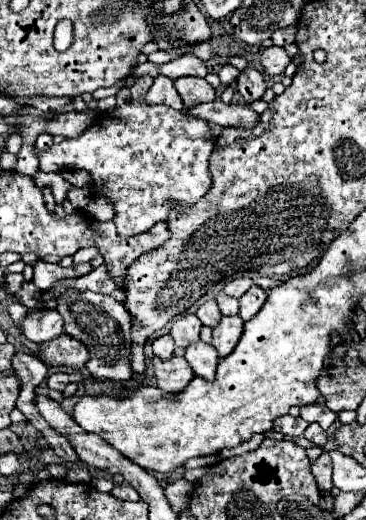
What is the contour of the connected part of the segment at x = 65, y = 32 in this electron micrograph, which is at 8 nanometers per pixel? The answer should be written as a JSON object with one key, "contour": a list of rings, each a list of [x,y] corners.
{"contour":[[[60,20],[56,24],[56,30],[54,30],[54,48],[58,52],[64,52],[70,48],[70,44],[74,42],[74,32],[72,32],[72,22],[70,20]]]}

